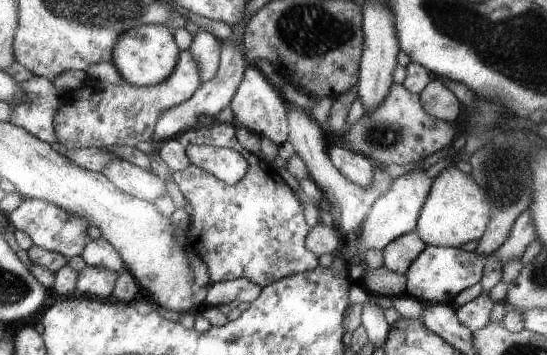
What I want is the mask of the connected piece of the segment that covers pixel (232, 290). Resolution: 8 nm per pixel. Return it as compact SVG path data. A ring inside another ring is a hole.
M245 278L210 283L204 304L208 307L221 307L230 302L250 304L260 296L261 292L261 286Z

